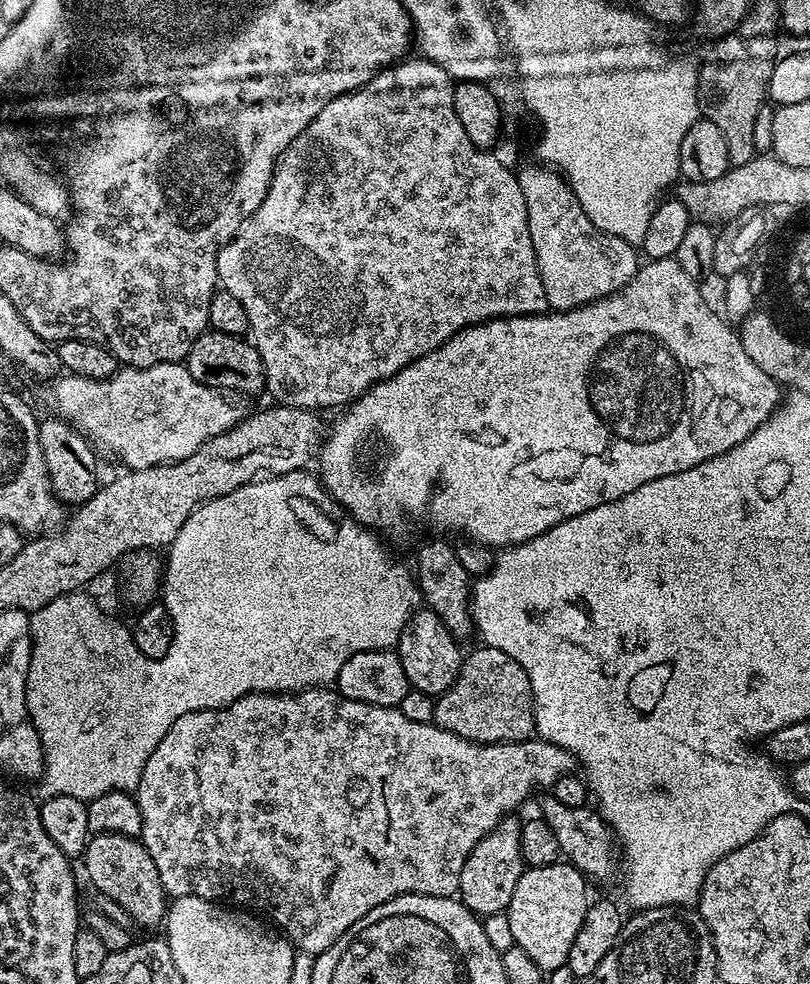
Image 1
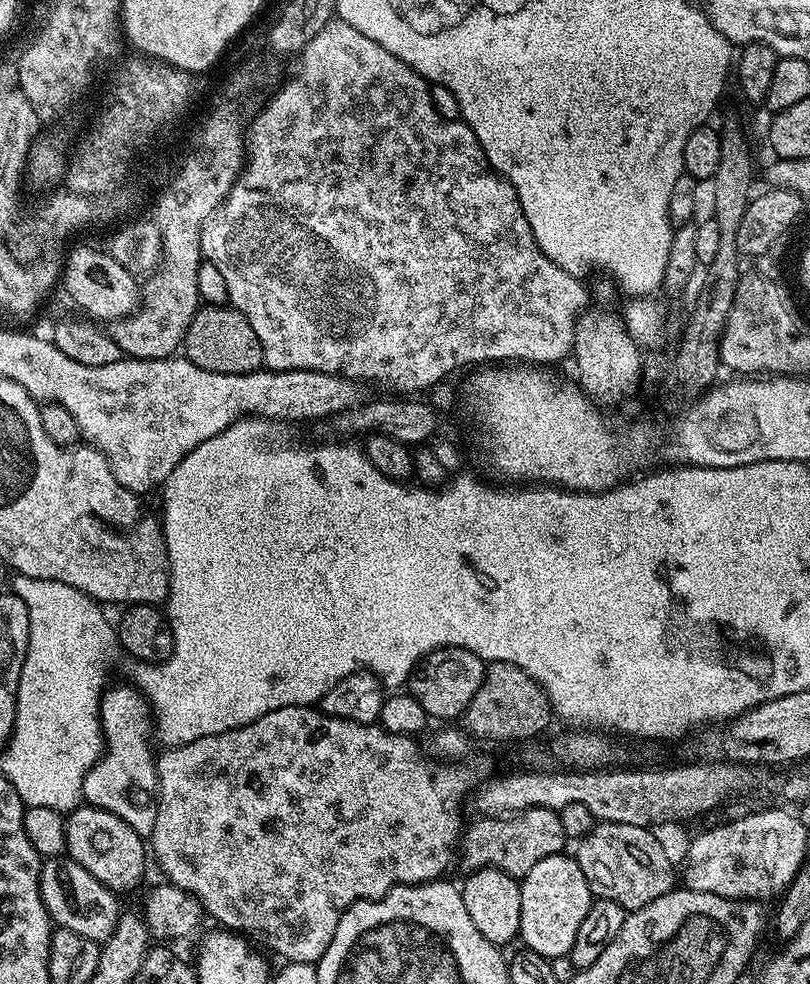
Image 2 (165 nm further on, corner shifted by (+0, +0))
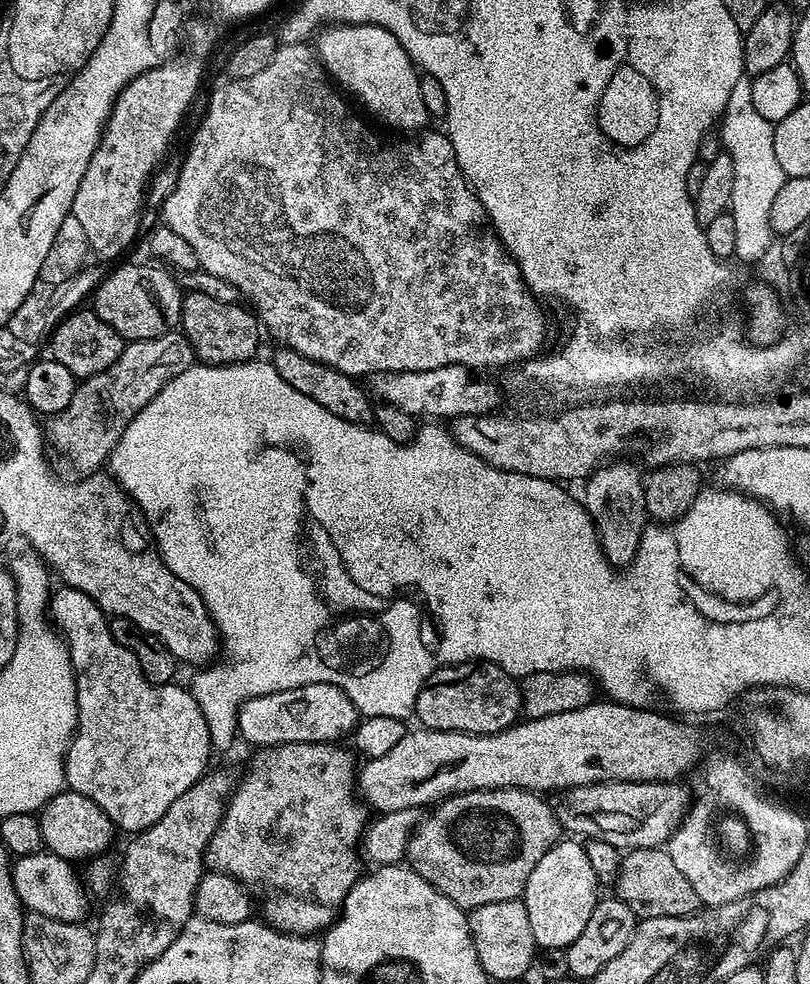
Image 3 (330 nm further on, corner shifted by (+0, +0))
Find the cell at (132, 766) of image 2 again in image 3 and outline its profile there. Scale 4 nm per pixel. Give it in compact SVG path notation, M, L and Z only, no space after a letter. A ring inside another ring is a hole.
M60 586L57 592L55 589L50 596L50 620L56 631L63 635L64 641L68 644L72 673L76 675L76 705L78 706L76 732L72 736L68 753L64 755L64 778L67 787L78 794L86 794L86 798L90 798L90 802L98 802L98 806L102 806L102 810L110 817L113 825L119 831L121 828L122 831L128 832L127 834L135 834L146 830L150 826L154 826L154 822L158 822L158 818L162 818L162 814L166 814L166 810L170 810L174 798L182 798L182 794L186 794L186 790L190 790L190 786L197 784L200 777L209 771L208 755L213 755L214 749L210 730L206 726L206 718L187 687L179 688L179 683L176 682L151 684L145 678L138 666L138 658L134 658L134 654L130 654L130 650L126 650L126 646L122 646L114 638L109 617L96 605L94 598L82 594L82 590L74 590L67 586Z

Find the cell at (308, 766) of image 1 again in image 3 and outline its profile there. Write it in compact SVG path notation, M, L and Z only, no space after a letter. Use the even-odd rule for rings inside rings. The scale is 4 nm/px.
M340 742L278 744L253 751L256 753L244 777L239 777L233 787L224 816L204 851L204 863L213 873L228 873L240 884L253 884L264 891L263 919L279 932L312 936L331 928L345 898L362 879L358 849L370 823L370 812L358 795L357 757L351 747L344 746Z

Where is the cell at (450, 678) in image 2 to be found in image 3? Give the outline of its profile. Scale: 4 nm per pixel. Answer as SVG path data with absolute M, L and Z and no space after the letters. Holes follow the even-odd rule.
M474 660L466 664L450 664L430 674L416 699L414 716L425 728L489 736L517 723L523 707L517 677L488 660Z

